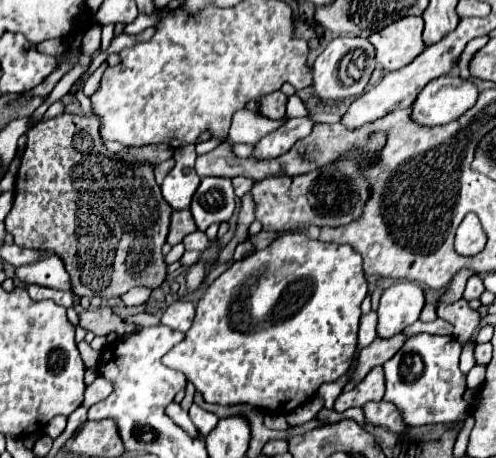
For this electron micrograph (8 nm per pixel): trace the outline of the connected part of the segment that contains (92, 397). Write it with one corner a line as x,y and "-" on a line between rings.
98,376
98,378
94,380
94,384
90,384
90,386
86,388
86,394
84,394
84,406
90,408
92,404
96,404
96,402
108,398
108,394
112,394
112,390
114,390
114,388
112,388
112,382
108,382
106,378

